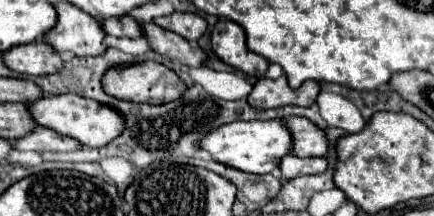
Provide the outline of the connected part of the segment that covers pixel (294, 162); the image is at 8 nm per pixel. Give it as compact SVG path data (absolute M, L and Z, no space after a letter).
M292 153L286 155L286 159L280 161L278 165L280 169L280 177L282 179L294 179L296 175L316 175L316 173L322 173L326 171L326 159L300 159Z

